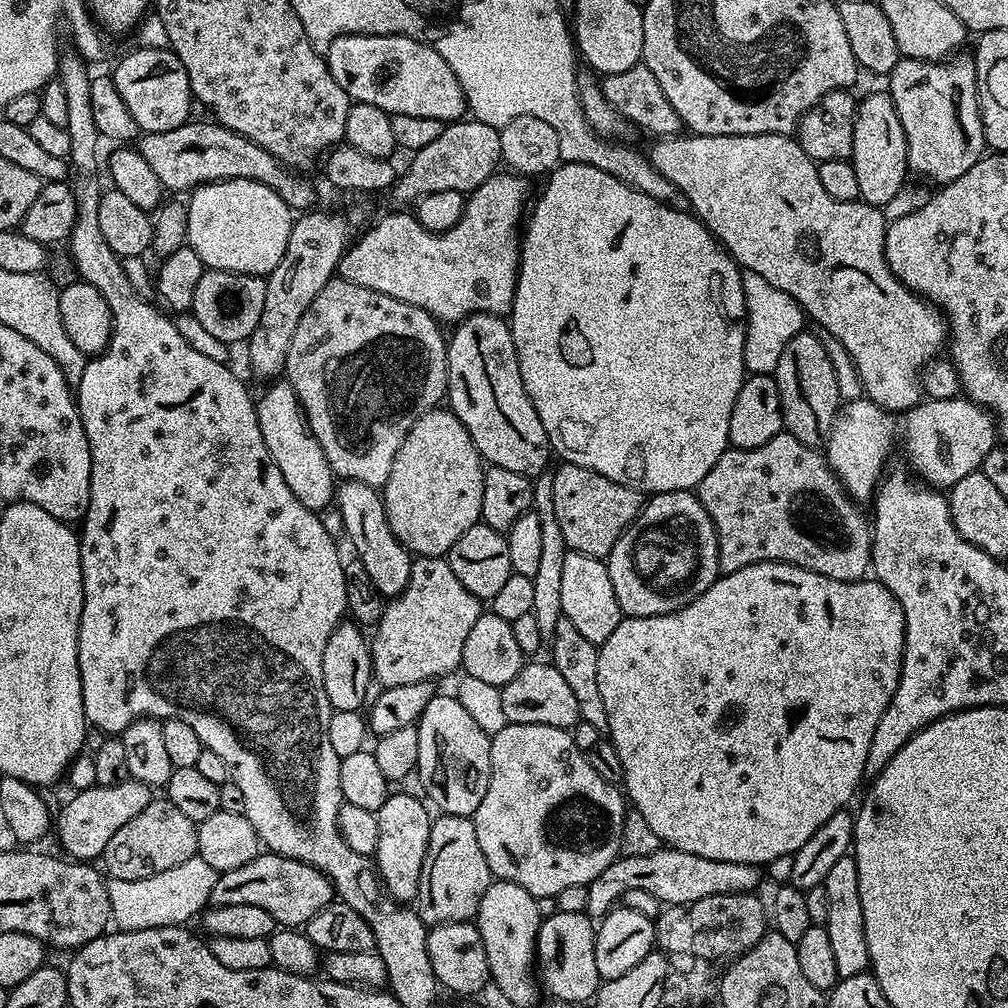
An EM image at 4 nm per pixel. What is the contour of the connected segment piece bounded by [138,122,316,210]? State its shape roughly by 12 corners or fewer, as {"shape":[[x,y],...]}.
{"shape":[[215,122],[143,133],[138,149],[169,193],[253,180],[290,209],[316,188]]}

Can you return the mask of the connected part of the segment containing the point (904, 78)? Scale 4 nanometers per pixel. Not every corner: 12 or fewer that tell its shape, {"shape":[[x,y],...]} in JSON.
{"shape":[[976,62],[886,77],[908,171],[936,186],[986,152]]}

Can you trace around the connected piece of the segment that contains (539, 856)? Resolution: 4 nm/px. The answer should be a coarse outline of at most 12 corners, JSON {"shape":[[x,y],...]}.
{"shape":[[509,723],[471,821],[534,897],[620,859],[625,793],[571,731]]}

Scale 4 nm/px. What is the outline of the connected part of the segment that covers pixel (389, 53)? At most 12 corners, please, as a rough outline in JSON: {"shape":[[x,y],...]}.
{"shape":[[346,34],[326,59],[349,101],[455,122],[464,91],[414,38]]}

